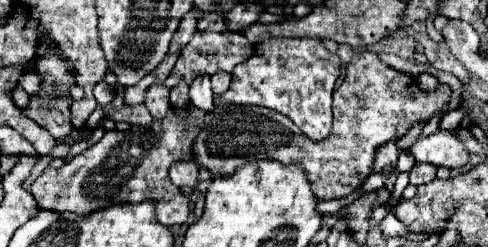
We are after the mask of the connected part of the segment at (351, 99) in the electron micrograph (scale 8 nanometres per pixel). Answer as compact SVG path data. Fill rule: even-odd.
M359 51L351 57L347 75L333 93L333 129L327 139L317 143L309 141L289 117L273 109L257 105L217 105L207 113L203 129L193 143L195 163L211 169L213 175L229 175L243 163L257 159L299 163L309 173L313 193L319 199L341 199L359 189L373 173L375 151L383 143L401 139L415 123L427 123L439 109L449 105L449 101L449 85L423 91L413 75L391 69L375 53Z

